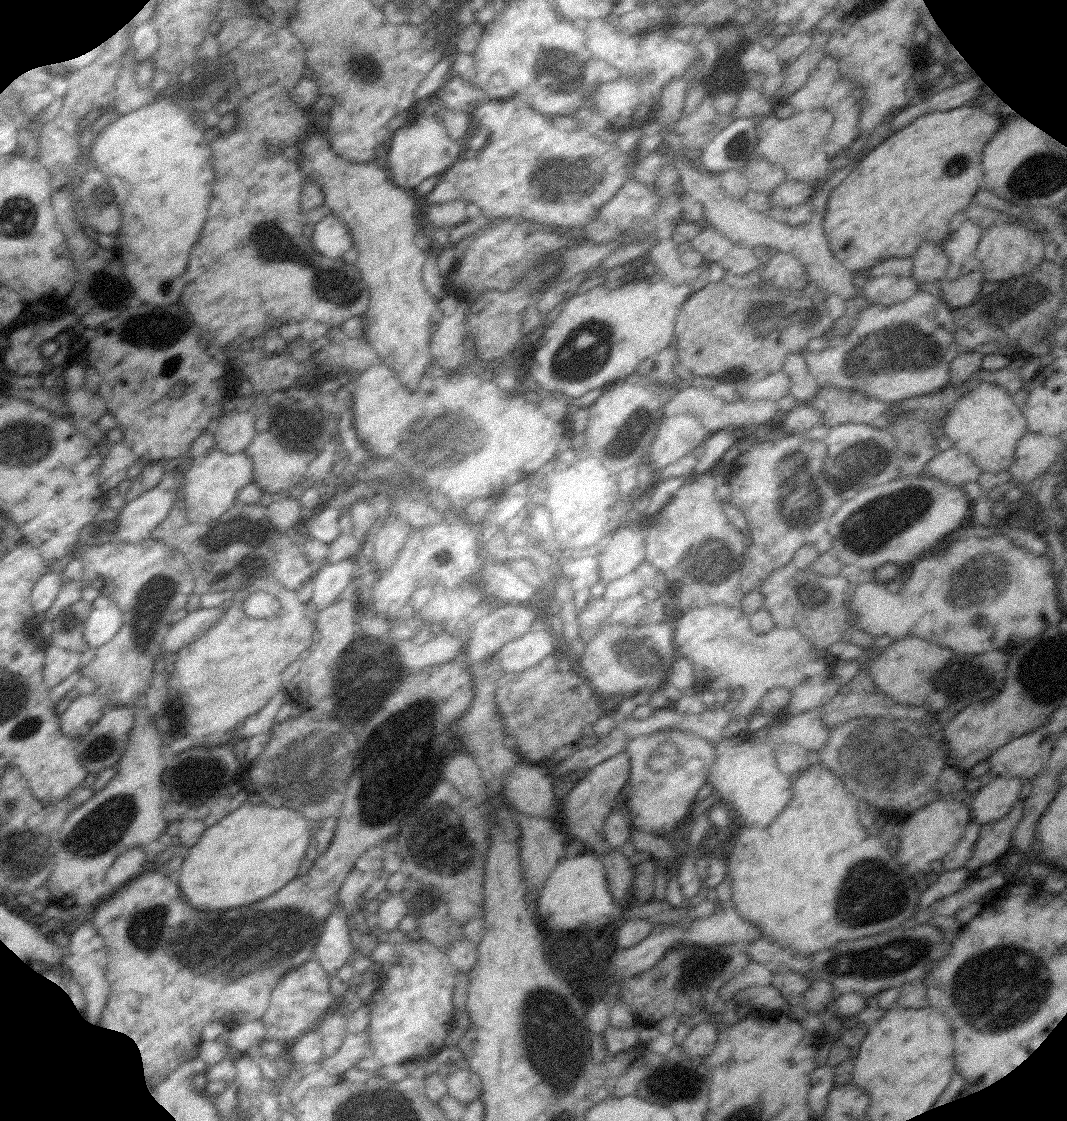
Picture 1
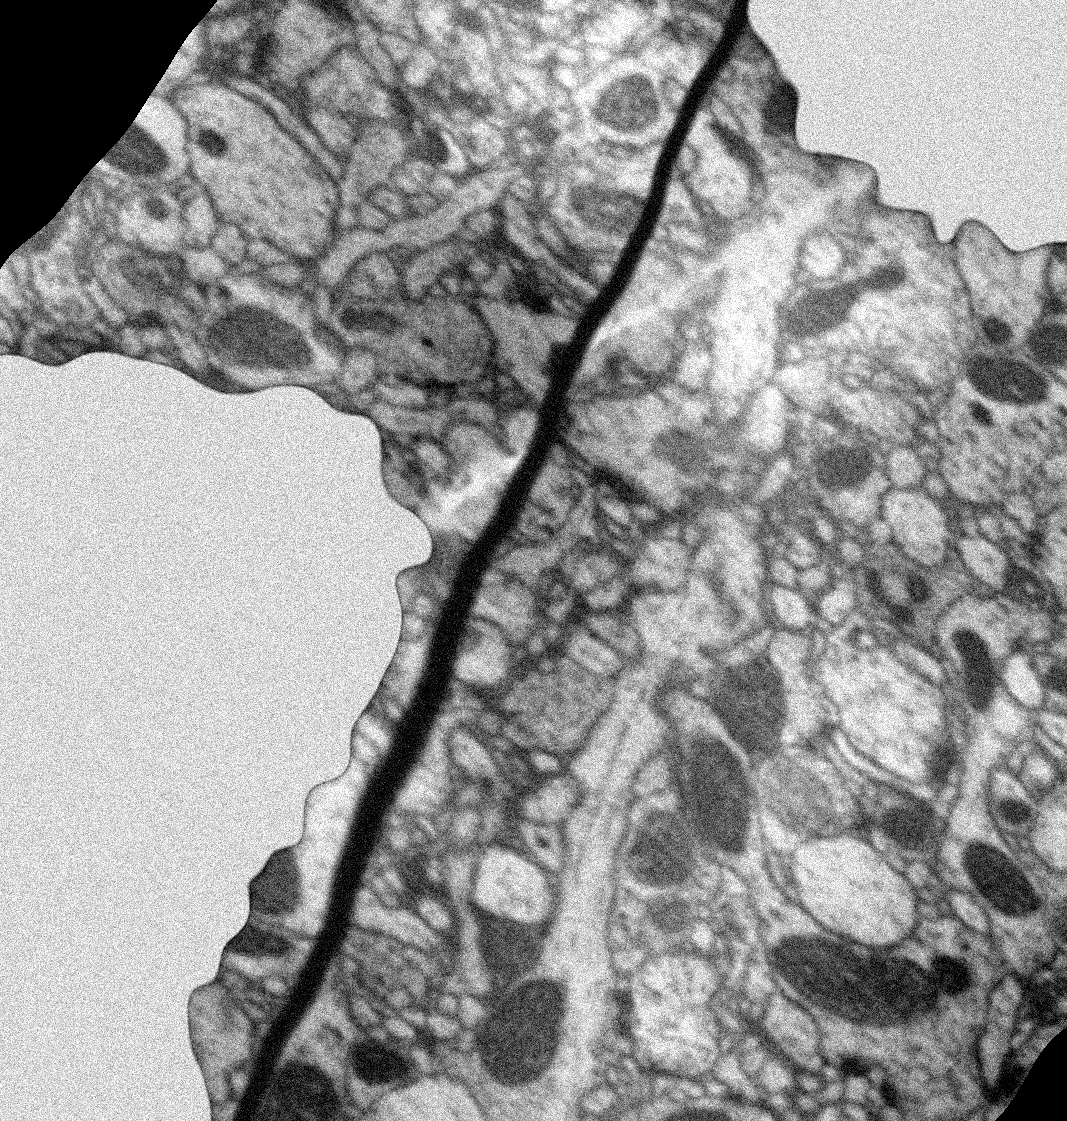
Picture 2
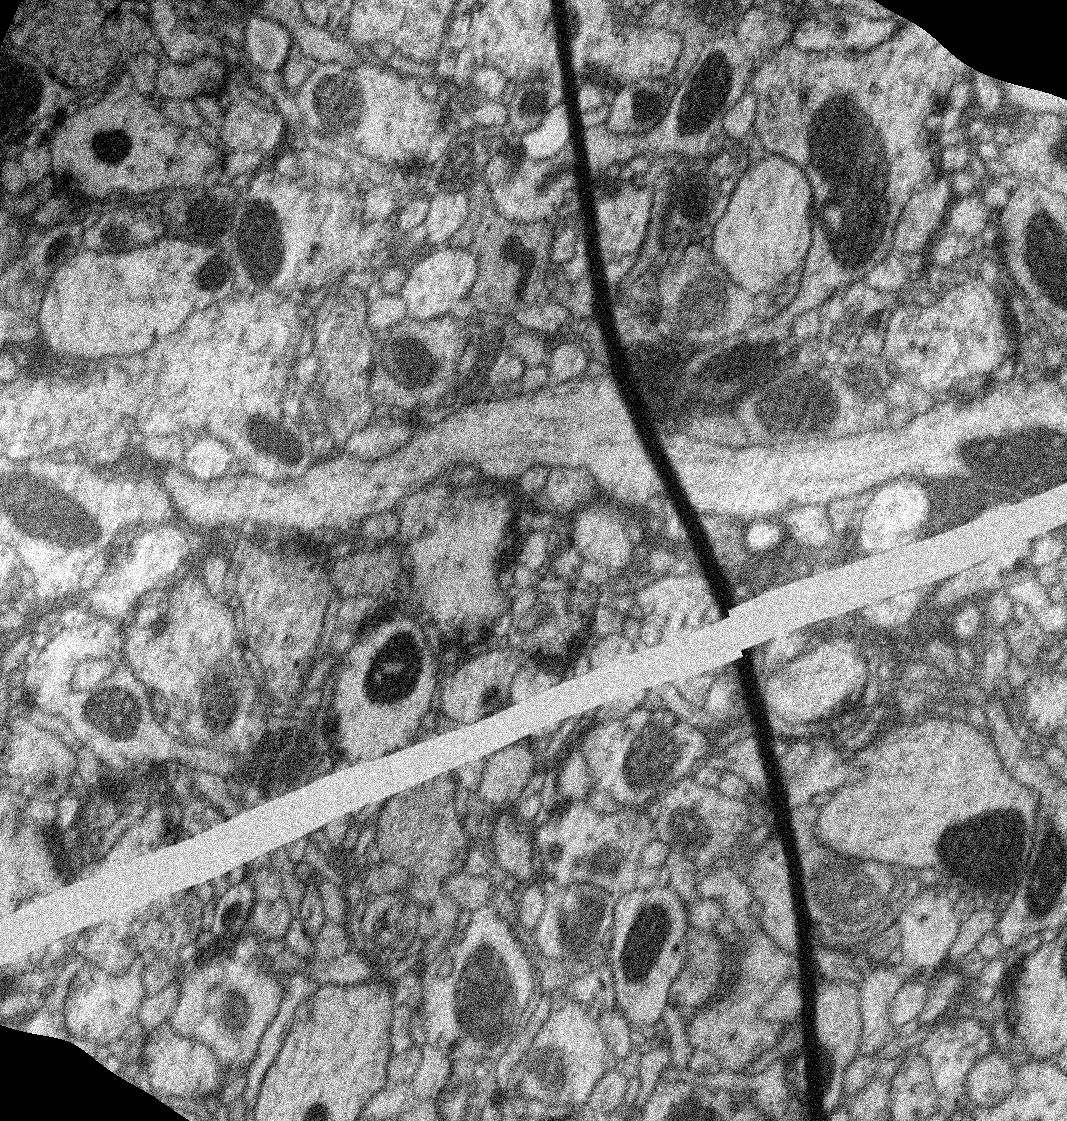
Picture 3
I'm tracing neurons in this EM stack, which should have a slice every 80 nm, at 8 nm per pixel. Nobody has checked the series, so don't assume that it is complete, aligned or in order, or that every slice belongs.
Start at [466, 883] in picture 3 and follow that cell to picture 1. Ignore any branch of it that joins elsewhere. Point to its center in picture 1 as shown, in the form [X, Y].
[803, 385]

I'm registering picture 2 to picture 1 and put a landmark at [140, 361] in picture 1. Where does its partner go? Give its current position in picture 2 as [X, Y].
[1011, 414]

